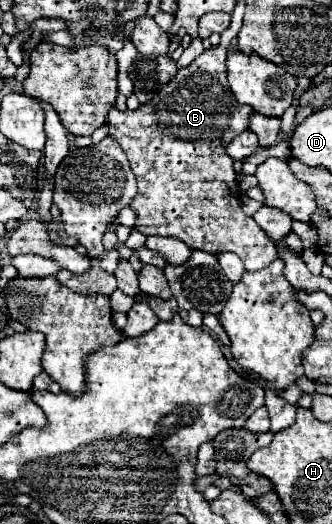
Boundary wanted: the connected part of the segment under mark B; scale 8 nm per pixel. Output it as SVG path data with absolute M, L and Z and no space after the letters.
M232 16L230 30L222 34L220 46L204 50L190 66L178 70L178 74L160 90L160 94L150 104L140 106L140 110L120 112L118 108L112 108L106 118L106 126L110 128L110 136L118 140L126 152L138 182L138 194L130 204L138 214L138 232L146 236L174 236L190 244L190 248L210 254L234 252L242 258L246 270L262 270L276 260L276 244L270 244L258 224L240 210L240 186L232 168L232 160L226 156L226 146L248 128L248 116L252 114L250 106L238 104L226 78L226 48L240 32L240 26L242 16Z

